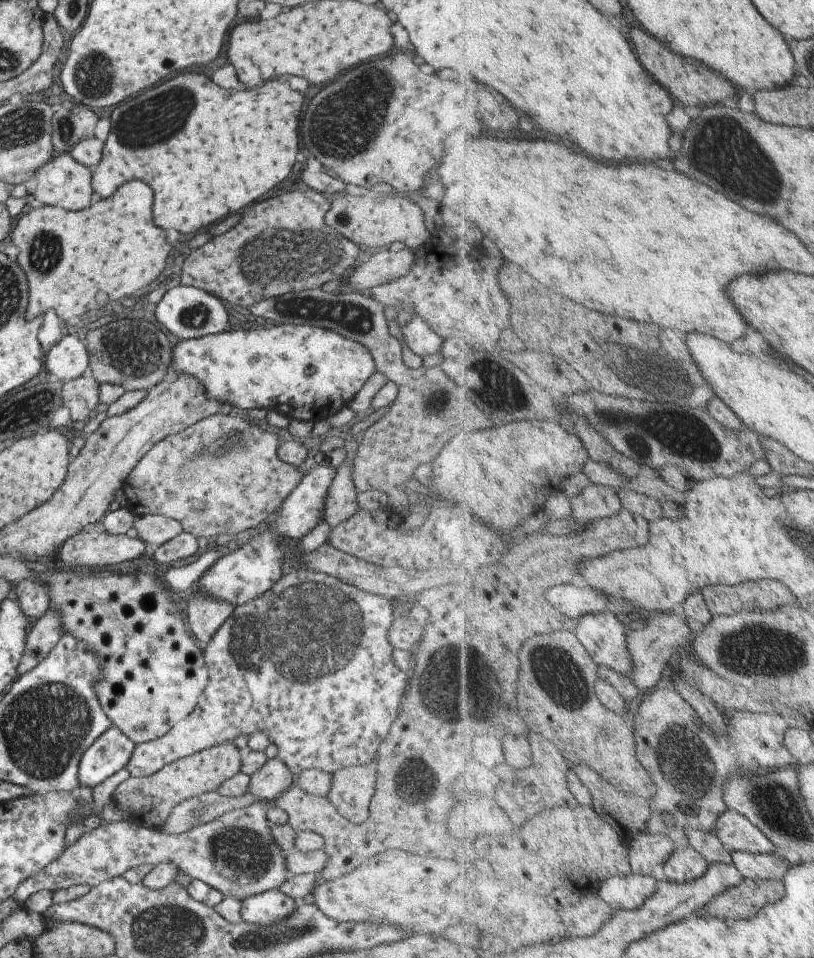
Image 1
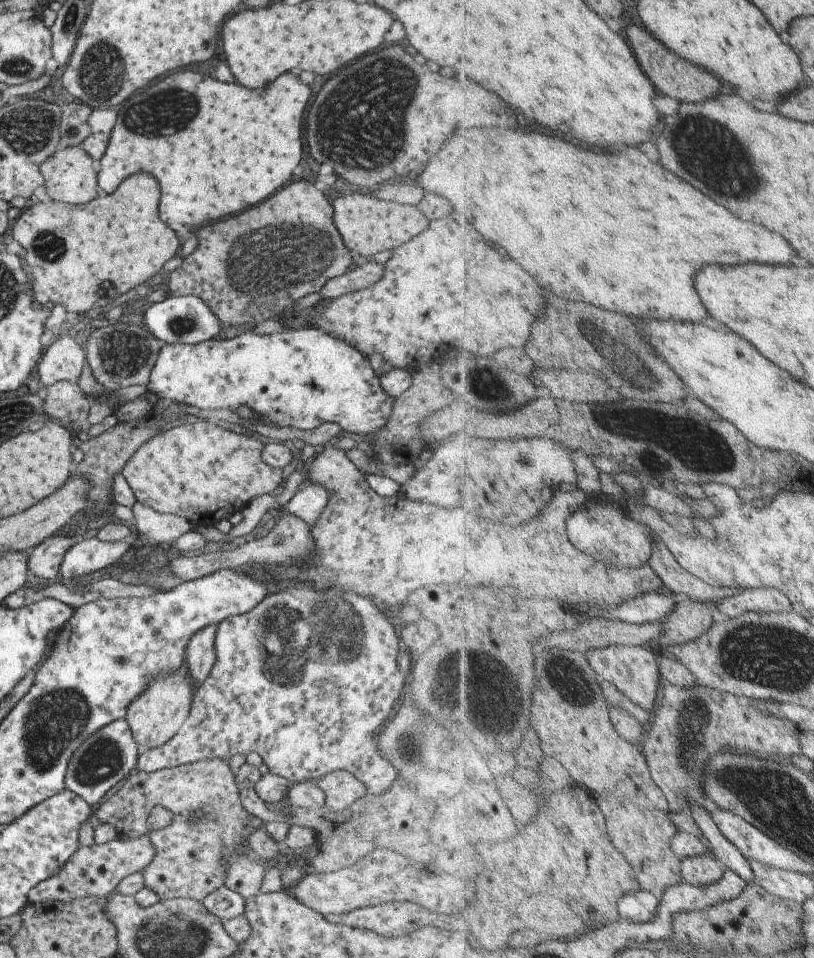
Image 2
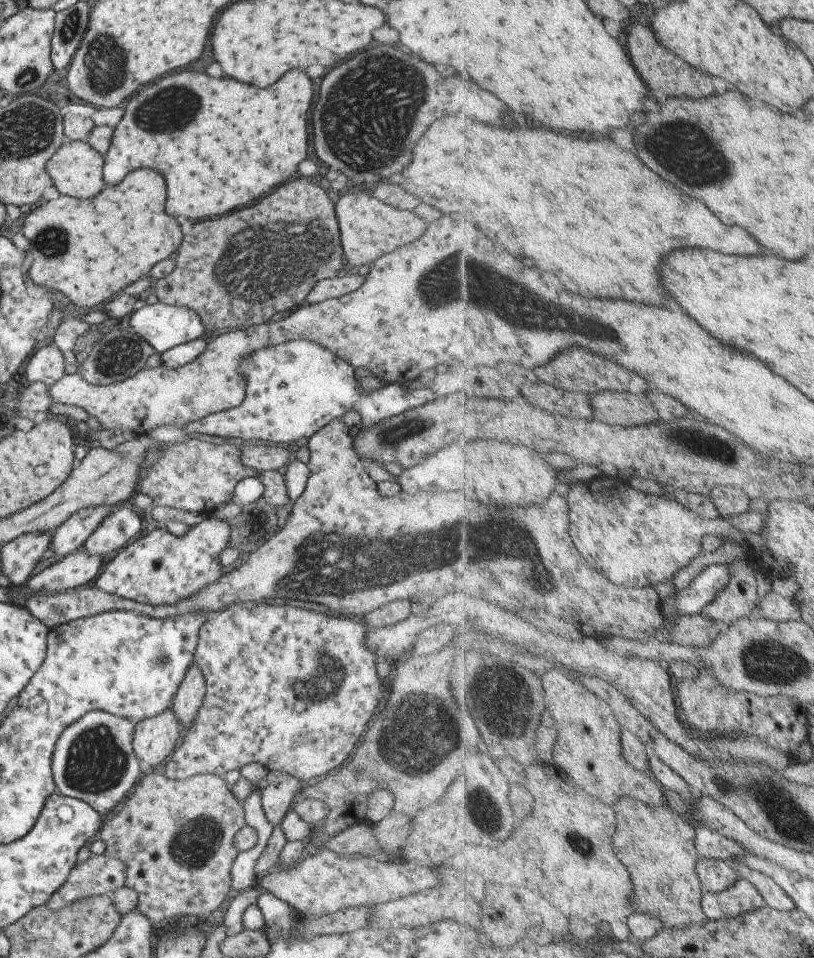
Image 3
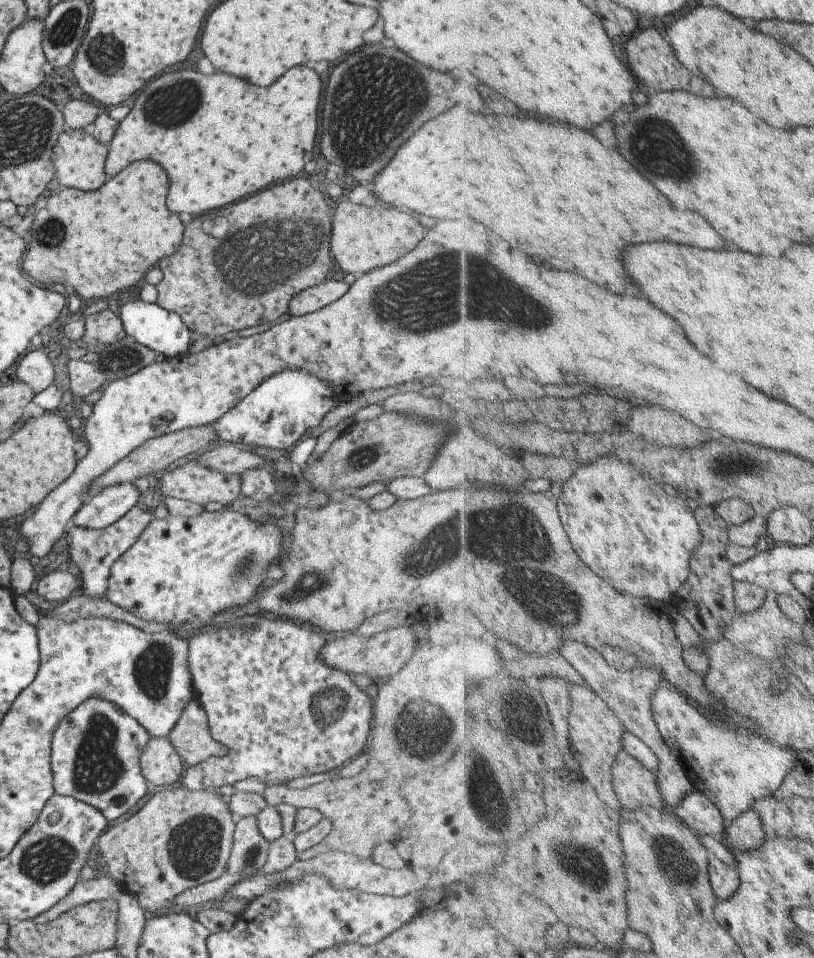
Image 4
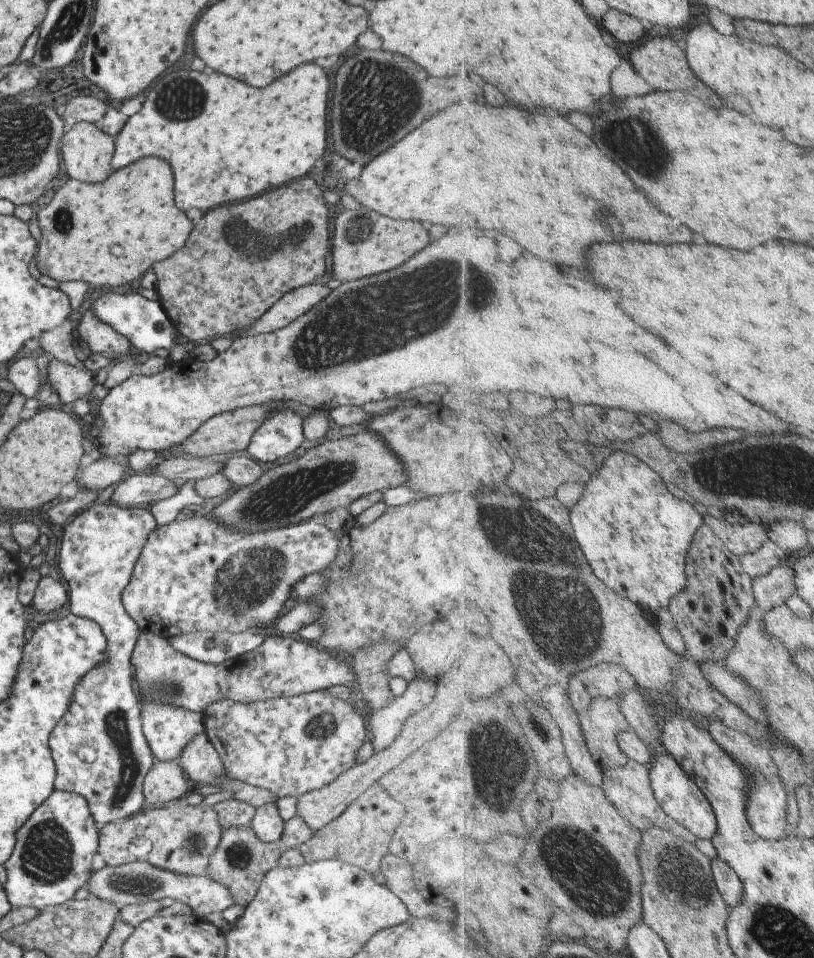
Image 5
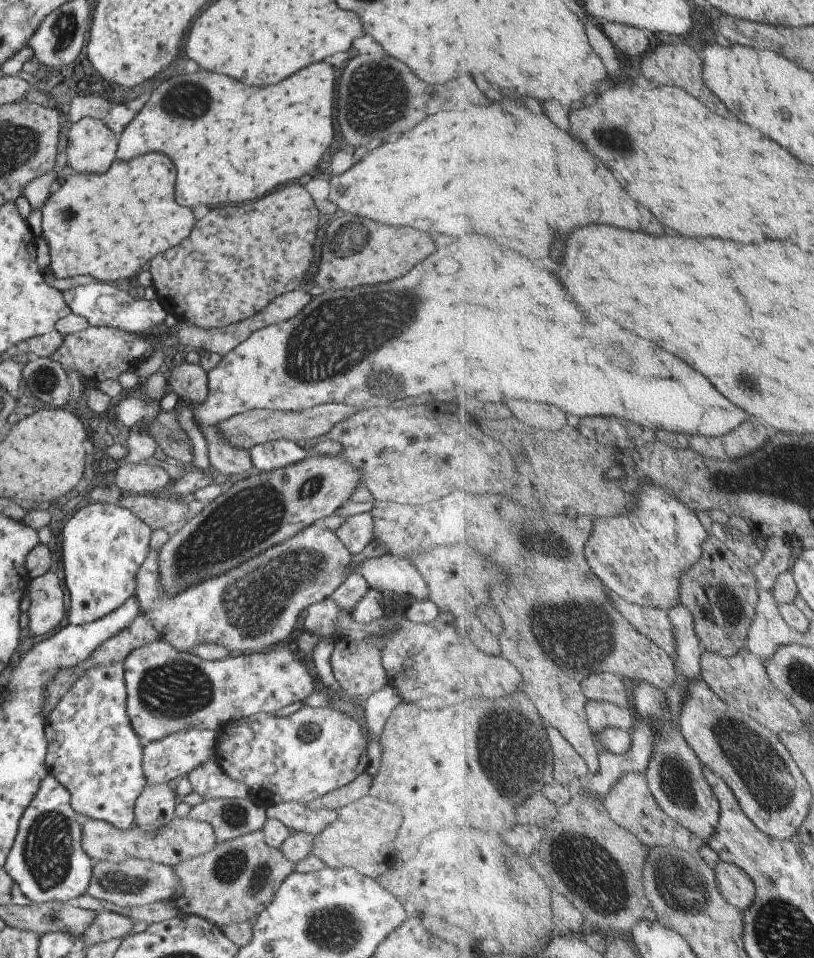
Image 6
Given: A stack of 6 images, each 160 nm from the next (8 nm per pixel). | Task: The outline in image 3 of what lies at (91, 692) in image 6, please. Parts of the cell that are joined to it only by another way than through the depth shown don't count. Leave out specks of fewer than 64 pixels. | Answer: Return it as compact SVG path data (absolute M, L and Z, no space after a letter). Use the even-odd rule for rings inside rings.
M119 506L103 518L85 539L83 550L88 555L111 556L140 532L139 521L140 518L133 510ZM89 711L67 725L55 741L51 772L55 792L86 802L100 817L106 817L125 800L144 768L132 749L134 724L108 712Z

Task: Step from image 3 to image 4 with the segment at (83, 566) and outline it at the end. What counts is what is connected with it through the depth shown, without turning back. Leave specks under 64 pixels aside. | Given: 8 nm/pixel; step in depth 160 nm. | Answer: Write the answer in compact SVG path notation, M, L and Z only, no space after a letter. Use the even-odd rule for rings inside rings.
M54 569L54 571L45 574L38 582L36 588L37 594L49 600L49 602L65 601L67 596L70 596L71 592L77 588L78 575L73 570L60 571Z

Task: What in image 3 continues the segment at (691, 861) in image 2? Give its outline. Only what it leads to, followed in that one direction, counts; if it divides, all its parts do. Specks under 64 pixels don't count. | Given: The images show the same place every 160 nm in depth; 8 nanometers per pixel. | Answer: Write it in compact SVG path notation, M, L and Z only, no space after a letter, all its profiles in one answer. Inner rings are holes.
M703 857L697 868L705 893L726 891L740 879L738 868L732 861Z

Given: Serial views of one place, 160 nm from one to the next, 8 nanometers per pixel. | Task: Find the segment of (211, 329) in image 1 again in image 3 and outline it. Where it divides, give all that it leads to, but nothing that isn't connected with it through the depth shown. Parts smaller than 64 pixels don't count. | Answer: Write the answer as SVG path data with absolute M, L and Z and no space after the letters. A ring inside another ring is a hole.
M159 301L131 312L122 323L135 331L154 352L159 353L165 352L174 346L199 339L204 330L195 311L189 310L187 307L166 305Z

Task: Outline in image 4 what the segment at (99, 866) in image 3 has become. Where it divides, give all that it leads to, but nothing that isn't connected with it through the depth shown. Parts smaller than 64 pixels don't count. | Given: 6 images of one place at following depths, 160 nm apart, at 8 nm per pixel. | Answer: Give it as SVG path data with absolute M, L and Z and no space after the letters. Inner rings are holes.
M105 872L101 875L95 874L88 882L77 881L63 898L60 898L51 908L44 910L31 920L34 923L46 924L70 908L89 901L115 898L118 894L119 886Z

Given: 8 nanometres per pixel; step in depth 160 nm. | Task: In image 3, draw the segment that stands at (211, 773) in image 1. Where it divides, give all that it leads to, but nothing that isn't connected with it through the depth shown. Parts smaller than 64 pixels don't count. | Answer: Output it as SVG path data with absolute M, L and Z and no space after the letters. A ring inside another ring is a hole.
M144 770L141 778L132 788L131 792L125 796L125 800L120 802L116 809L106 817L103 817L102 824L97 832L96 838L105 844L104 855L109 858L116 858L124 866L123 886L129 887L137 895L136 908L145 919L148 920L154 929L167 926L169 923L185 921L192 919L199 923L210 921L210 914L225 900L230 894L231 867L238 852L233 846L233 837L235 833L245 825L242 803L240 803L232 794L229 786L223 781L222 777L212 774L195 775L185 780L174 781L167 778L159 770Z

